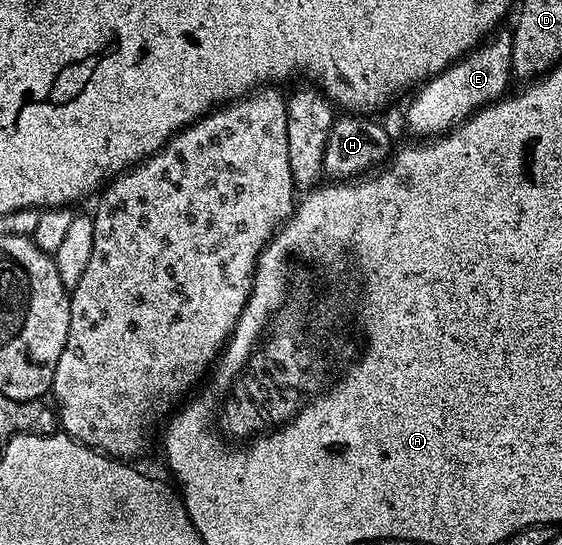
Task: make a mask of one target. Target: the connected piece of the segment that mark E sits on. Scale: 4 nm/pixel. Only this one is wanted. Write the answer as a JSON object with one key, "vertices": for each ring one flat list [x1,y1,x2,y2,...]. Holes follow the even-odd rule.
{"vertices":[[500,30,487,37,479,48,467,52,444,72,423,81,420,93,408,104,404,120,416,138,443,136,487,104,494,104,509,91,512,75,512,34],[424,88,424,89,423,89],[508,88,508,89,507,89]]}

